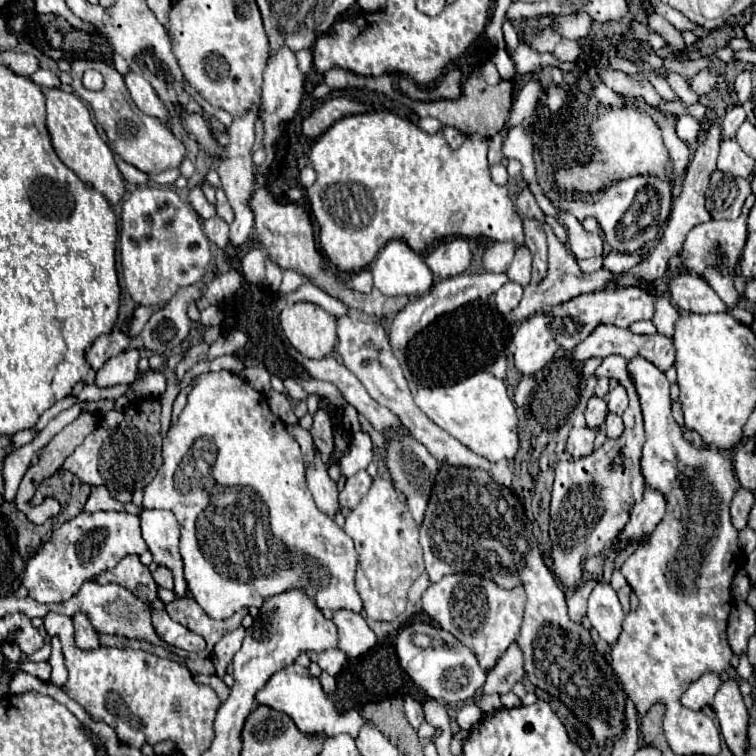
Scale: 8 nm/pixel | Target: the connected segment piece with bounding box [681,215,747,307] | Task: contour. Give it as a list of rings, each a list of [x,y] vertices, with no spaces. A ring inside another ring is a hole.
[[[741,215],[737,219],[709,221],[693,227],[683,245],[683,257],[681,257],[683,267],[695,271],[697,275],[703,275],[705,281],[715,289],[715,293],[723,299],[727,307],[735,307],[739,299],[733,285],[733,273],[735,273],[735,263],[739,255],[745,249],[745,239],[747,239],[747,217]]]

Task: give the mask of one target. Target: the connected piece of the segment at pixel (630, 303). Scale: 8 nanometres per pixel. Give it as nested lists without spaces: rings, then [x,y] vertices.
[[[621,287],[621,289],[595,291],[595,293],[579,295],[563,305],[553,307],[551,313],[555,315],[555,321],[551,323],[551,329],[553,329],[555,339],[561,347],[573,349],[573,347],[577,347],[577,343],[581,343],[589,337],[589,333],[593,331],[593,327],[597,327],[597,323],[613,323],[615,327],[627,329],[637,321],[653,319],[655,303],[657,303],[657,297],[653,293],[643,291],[641,287]]]

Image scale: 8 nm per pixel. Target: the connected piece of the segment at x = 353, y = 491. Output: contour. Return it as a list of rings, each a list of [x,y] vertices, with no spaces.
[[[359,471],[353,477],[349,477],[343,491],[339,493],[341,507],[343,509],[357,507],[357,503],[361,503],[361,499],[367,495],[371,483],[373,483],[373,479],[367,475],[367,471]]]

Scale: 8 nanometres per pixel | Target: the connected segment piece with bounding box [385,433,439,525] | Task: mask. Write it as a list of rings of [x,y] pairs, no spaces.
[[[395,433],[395,435],[389,435],[385,461],[387,461],[389,473],[391,473],[393,481],[395,481],[395,487],[405,495],[407,505],[409,505],[409,509],[413,513],[413,519],[419,525],[423,521],[427,499],[429,499],[431,487],[433,487],[433,481],[435,481],[435,475],[437,475],[437,469],[439,469],[437,459],[433,459],[429,455],[429,451],[419,441],[415,441],[411,435]]]

